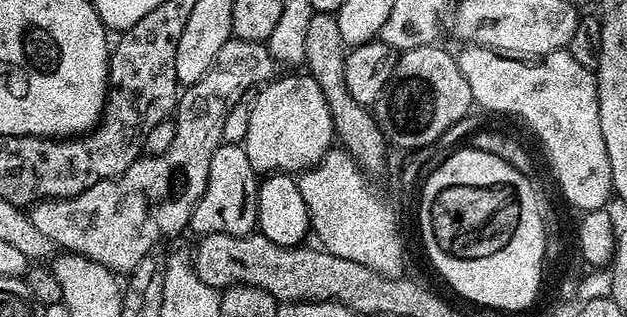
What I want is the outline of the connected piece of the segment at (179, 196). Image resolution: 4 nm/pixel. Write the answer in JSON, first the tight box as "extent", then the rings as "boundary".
{"extent":[29,37,276,275],"boundary":[[[231,37],[221,52],[217,52],[217,60],[213,60],[205,76],[180,93],[173,114],[173,144],[169,144],[165,152],[140,156],[121,176],[93,184],[93,188],[72,198],[46,198],[43,202],[36,202],[29,210],[34,226],[43,235],[49,236],[60,251],[82,254],[116,275],[130,275],[141,260],[145,260],[145,256],[158,247],[155,245],[162,238],[175,238],[182,230],[188,229],[193,208],[197,208],[197,200],[201,200],[201,192],[205,192],[205,183],[209,181],[209,163],[213,161],[213,152],[217,152],[223,142],[225,116],[229,116],[229,112],[233,112],[233,108],[246,99],[243,97],[247,93],[252,93],[251,85],[262,87],[272,81],[276,74],[275,57],[267,51],[264,43]]]}

